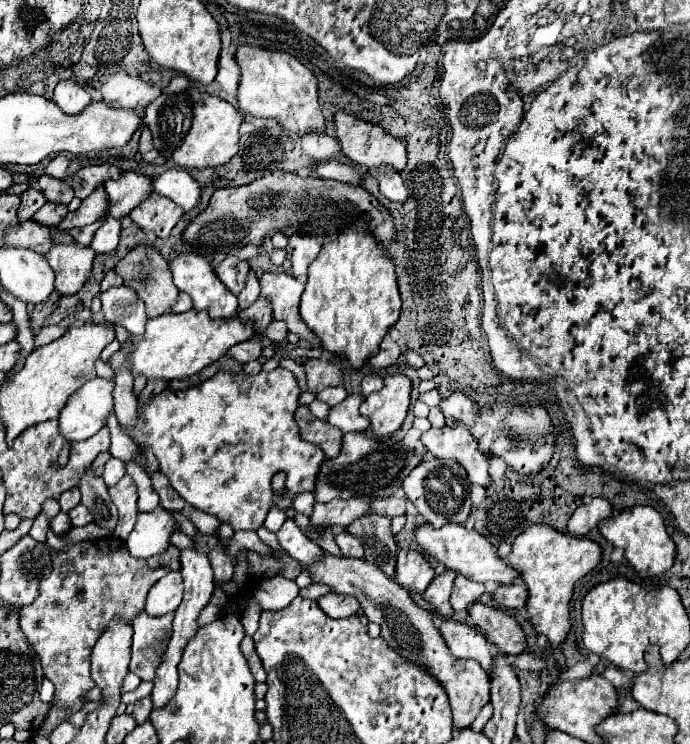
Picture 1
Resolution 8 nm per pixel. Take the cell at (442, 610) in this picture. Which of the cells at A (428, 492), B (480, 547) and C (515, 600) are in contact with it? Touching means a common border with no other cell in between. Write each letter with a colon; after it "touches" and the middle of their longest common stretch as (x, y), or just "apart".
A: apart
B: touches (452, 570)
C: apart

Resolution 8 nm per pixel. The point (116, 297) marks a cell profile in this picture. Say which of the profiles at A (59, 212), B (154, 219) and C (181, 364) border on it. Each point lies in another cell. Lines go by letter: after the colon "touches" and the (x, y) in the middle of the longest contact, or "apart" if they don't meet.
A: apart
B: apart
C: touches (144, 329)

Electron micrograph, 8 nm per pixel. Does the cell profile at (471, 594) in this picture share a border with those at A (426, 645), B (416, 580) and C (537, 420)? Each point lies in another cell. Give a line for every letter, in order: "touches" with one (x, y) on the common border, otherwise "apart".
A: apart
B: apart
C: apart

